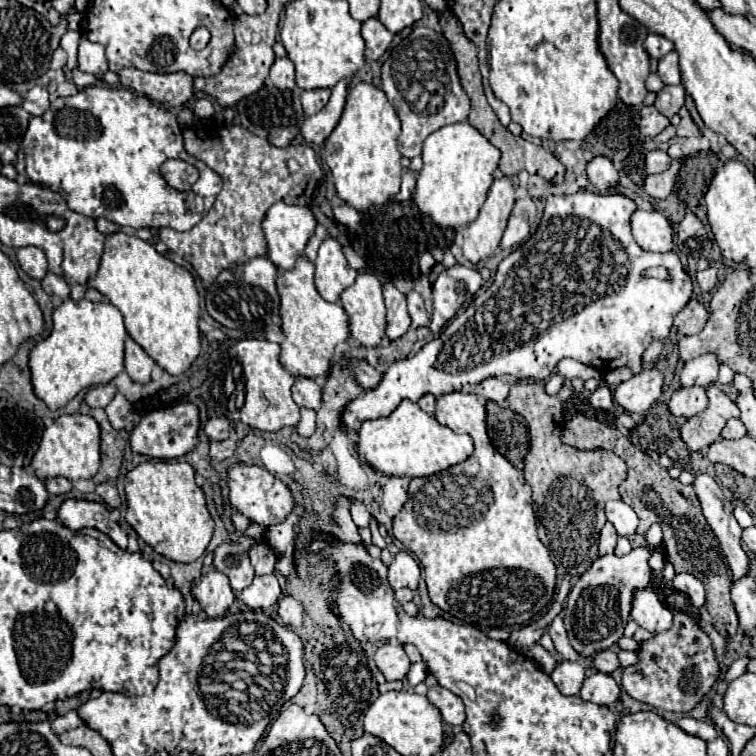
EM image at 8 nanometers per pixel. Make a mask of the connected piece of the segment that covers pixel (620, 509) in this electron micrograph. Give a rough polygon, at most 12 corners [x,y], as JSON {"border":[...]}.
{"border":[[623,500],[605,504],[607,522],[619,536],[631,536],[637,514]]}

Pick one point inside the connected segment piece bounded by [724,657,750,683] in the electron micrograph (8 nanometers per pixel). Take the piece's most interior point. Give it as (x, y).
(738, 667)

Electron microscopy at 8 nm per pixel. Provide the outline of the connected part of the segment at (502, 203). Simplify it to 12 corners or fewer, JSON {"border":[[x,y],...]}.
{"border":[[495,174],[477,220],[465,230],[463,254],[477,264],[495,254],[515,184]]}

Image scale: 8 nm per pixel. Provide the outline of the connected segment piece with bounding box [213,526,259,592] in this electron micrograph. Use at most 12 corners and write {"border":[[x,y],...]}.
{"border":[[251,526],[215,548],[213,564],[235,592],[255,578],[247,552],[257,542]]}

